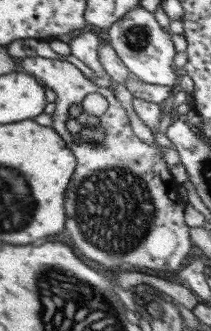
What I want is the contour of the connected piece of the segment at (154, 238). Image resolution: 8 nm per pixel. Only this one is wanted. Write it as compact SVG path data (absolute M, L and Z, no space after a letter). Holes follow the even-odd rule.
M39 56L24 57L20 60L19 70L36 78L40 87L50 89L56 95L53 101L54 111L50 114L50 120L52 120L50 127L61 136L66 148L72 152L77 161L70 182L66 186L66 194L64 194L66 232L70 234L70 240L74 242L74 246L86 258L114 270L129 264L136 268L174 271L190 262L186 254L192 250L192 241L188 237L189 226L184 224L185 204L179 199L178 184L172 179L166 167L162 151L155 145L142 142L132 133L126 111L112 92L108 88L95 86L76 67L63 60L52 60ZM92 93L102 95L108 103L106 112L99 118L99 125L104 129L104 138L96 143L76 144L72 141L72 134L65 127L65 121L71 118L68 114L68 107L71 104L80 105L82 98Z

